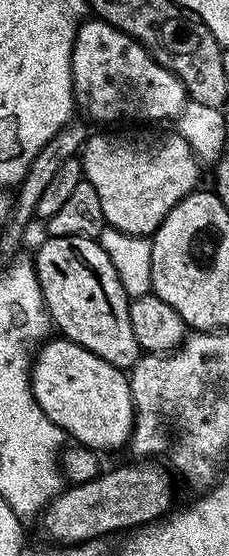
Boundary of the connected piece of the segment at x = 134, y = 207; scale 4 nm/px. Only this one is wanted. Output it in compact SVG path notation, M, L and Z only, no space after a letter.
M173 131L160 141L153 137L150 141L140 141L137 137L120 137L117 133L97 133L88 138L79 157L84 180L95 187L99 194L99 203L103 206L105 224L110 229L118 229L132 237L148 238L156 233L163 219L187 194L198 188L197 180L201 177L202 166L193 149L180 132Z

